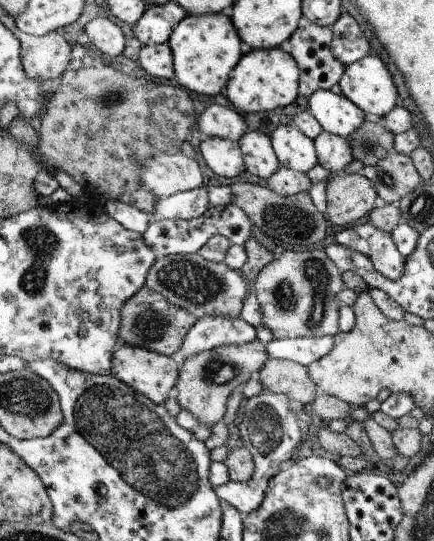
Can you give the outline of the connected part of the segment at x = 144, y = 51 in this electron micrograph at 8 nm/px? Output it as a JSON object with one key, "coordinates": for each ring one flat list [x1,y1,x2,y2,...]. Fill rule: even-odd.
{"coordinates":[[168,43,158,46,143,45,138,58,139,65,150,76,164,78,164,80,173,80,175,78,173,54]]}

